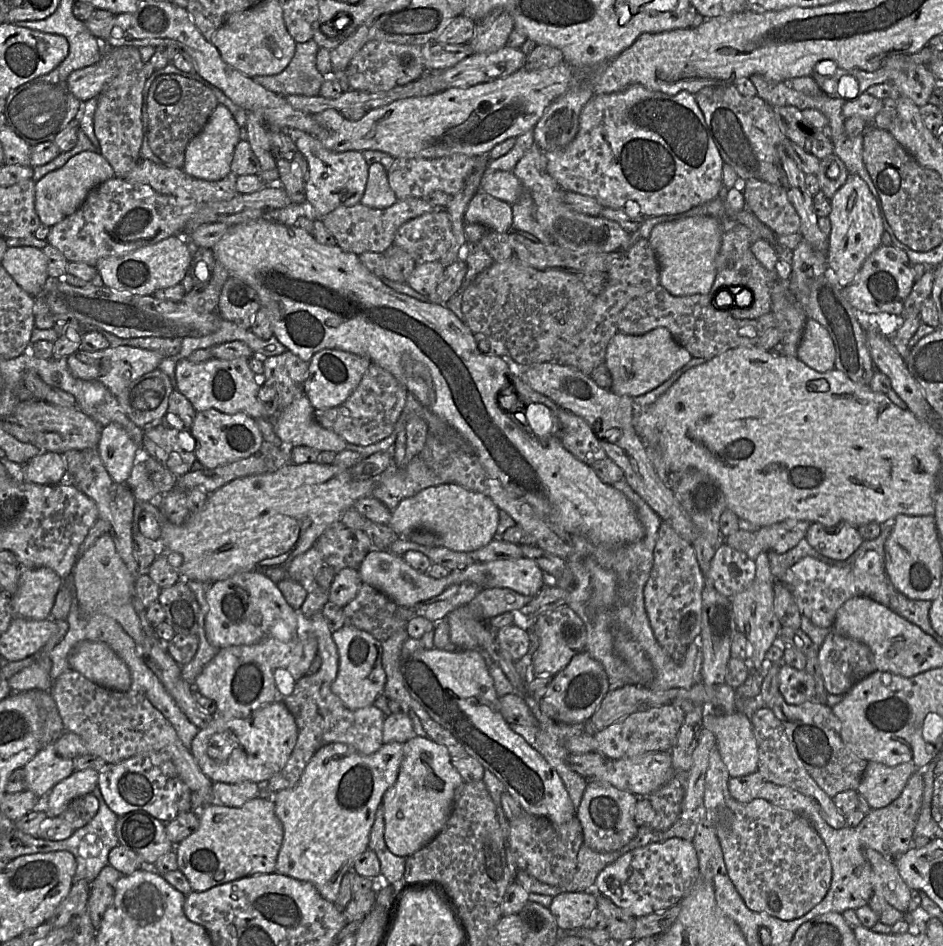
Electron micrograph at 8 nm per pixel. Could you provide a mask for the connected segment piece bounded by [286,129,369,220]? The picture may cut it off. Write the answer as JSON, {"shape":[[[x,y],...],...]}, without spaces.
{"shape":[[[298,129],[286,130],[308,164],[308,177],[305,183],[306,206],[314,219],[321,220],[340,206],[351,207],[361,202],[369,165],[360,151],[334,152],[325,148],[315,136]]]}

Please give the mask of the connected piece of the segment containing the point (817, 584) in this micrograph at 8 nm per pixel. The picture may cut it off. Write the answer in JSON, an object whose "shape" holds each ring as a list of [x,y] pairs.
{"shape":[[[872,550],[866,551],[859,558],[851,556],[833,564],[814,557],[804,557],[787,570],[783,577],[775,579],[777,581],[789,588],[801,615],[816,626],[829,629],[833,626],[838,609],[849,599],[866,597],[886,607],[890,595],[895,593],[885,570],[885,558]]]}

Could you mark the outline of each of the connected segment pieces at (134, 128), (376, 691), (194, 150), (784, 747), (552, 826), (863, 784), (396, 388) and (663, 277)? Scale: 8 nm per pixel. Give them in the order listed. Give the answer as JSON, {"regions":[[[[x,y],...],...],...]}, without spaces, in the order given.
{"regions":[[[[123,45],[107,47],[107,49],[114,51],[117,71],[98,96],[98,105],[94,116],[94,133],[99,141],[99,151],[112,166],[115,177],[124,179],[136,166],[138,160],[145,158],[141,155],[143,141],[142,102],[143,89],[147,78],[142,74],[145,63],[141,59],[138,47]]],[[[344,625],[339,630],[332,632],[332,638],[337,646],[339,656],[338,674],[331,684],[332,693],[350,710],[373,705],[379,695],[384,695],[386,683],[380,641],[368,632],[349,625]]],[[[226,106],[215,108],[207,123],[188,144],[185,153],[184,171],[190,176],[206,181],[218,181],[231,173],[231,161],[239,141],[244,138],[244,129],[235,121]]],[[[767,705],[757,709],[750,720],[758,747],[758,771],[770,782],[779,786],[787,786],[807,797],[815,806],[821,817],[834,829],[846,826],[845,816],[836,808],[832,798],[828,796],[807,773],[794,756],[790,742],[781,721]]],[[[523,811],[518,818],[509,821],[509,828],[510,847],[521,870],[552,886],[570,881],[577,868],[578,851],[584,844],[583,829],[576,816],[566,823],[556,824]]],[[[868,762],[857,792],[872,809],[886,807],[900,796],[909,778],[918,770],[913,763],[887,766]]],[[[372,364],[344,403],[333,408],[315,410],[315,419],[347,443],[369,446],[391,435],[405,407],[407,396],[407,389],[390,372]]],[[[694,216],[656,225],[648,238],[660,268],[660,285],[674,296],[708,294],[716,277],[716,258],[722,245],[722,223],[709,216]]]]}

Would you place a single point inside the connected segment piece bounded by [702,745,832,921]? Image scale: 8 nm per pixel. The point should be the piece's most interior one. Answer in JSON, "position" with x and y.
{"position":[780,866]}

